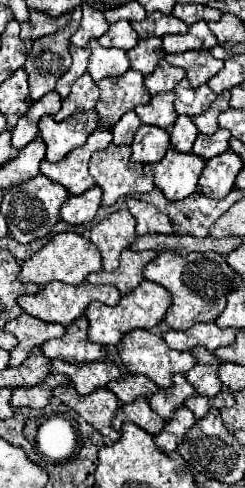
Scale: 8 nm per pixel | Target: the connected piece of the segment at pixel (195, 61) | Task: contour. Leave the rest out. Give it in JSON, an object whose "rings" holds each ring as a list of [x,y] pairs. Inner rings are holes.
{"rings":[[[189,50],[181,54],[171,54],[171,56],[165,56],[165,60],[171,66],[183,68],[193,88],[199,88],[201,84],[205,84],[211,76],[215,76],[223,68],[223,60],[213,58],[209,50]]]}

